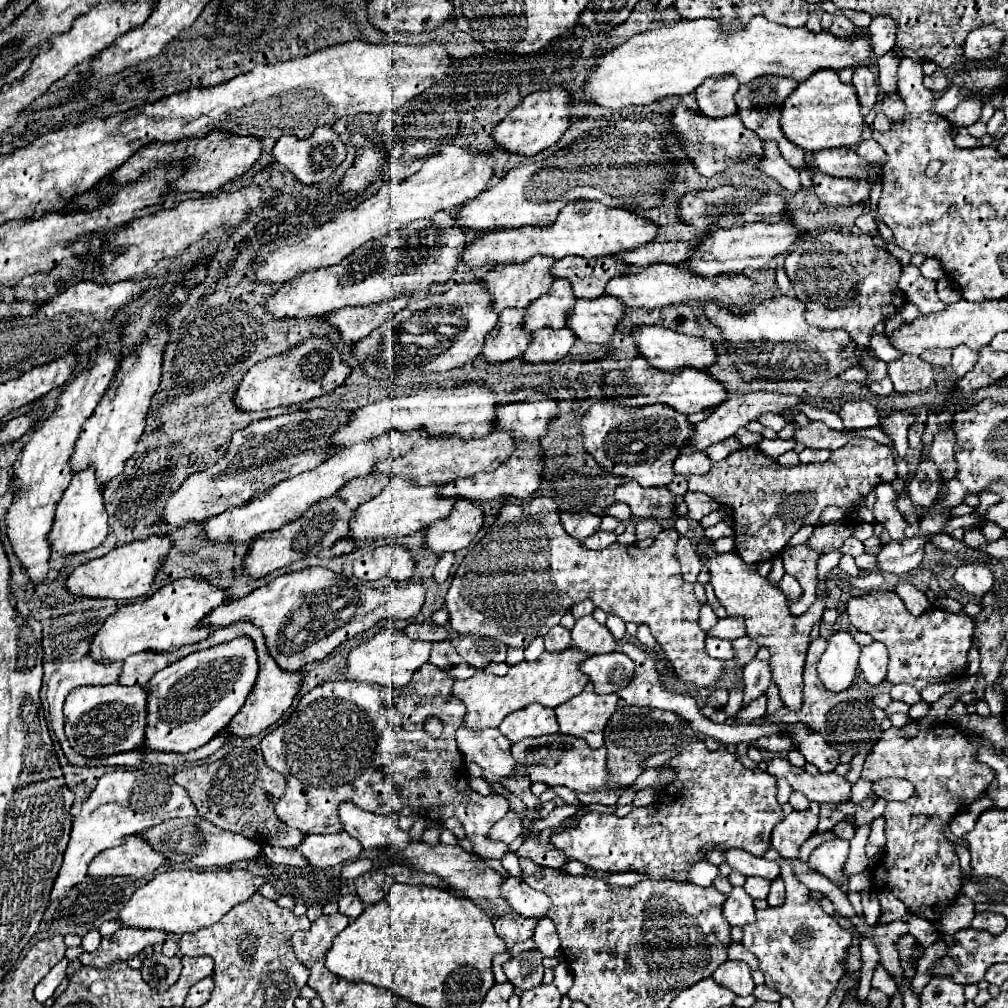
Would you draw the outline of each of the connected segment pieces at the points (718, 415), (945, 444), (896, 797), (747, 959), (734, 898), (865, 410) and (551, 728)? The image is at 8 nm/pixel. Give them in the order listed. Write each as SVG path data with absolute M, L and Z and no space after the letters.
M756 391L756 393L746 393L746 395L744 393L732 393L722 401L722 405L718 405L714 409L714 413L710 417L706 417L704 421L694 425L694 433L690 435L690 439L686 439L680 453L686 453L686 455L700 453L710 445L732 437L740 427L744 427L748 421L754 421L758 415L762 415L762 413L780 413L784 409L796 407L798 403L802 403L802 397L798 397L798 395L780 395L780 393L768 393L768 391Z
M948 429L948 433L940 433L936 441L932 443L932 455L930 461L942 467L942 481L948 481L952 477L952 445L956 443L954 431Z
M882 779L872 785L878 797L886 801L906 801L912 795L912 785L906 779Z
M732 943L728 949L728 959L736 959L736 961L744 961L750 969L758 969L758 961L744 949L742 943Z
M734 887L734 891L730 893L730 897L726 899L722 911L726 921L730 923L730 927L744 927L748 923L754 921L756 917L756 909L752 905L754 901L748 897L748 893L744 893L742 887Z
M848 401L840 409L840 417L848 429L868 429L880 425L878 409L868 401Z
M530 705L528 709L520 709L520 713L508 715L498 729L512 743L518 743L526 737L542 737L558 733L554 711L544 709L542 705Z

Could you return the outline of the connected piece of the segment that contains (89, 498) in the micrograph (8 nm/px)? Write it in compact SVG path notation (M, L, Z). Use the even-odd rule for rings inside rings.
M88 467L84 471L74 473L68 489L58 501L48 543L50 543L50 549L58 553L82 553L98 547L106 539L106 535L108 535L108 515L104 509L102 487L96 483L94 469Z

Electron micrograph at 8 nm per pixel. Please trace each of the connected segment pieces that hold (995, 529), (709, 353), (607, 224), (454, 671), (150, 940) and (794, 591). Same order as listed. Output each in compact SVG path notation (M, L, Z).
M990 521L982 523L982 533L986 535L988 541L996 541L996 539L1002 537L1002 529L996 523L990 523Z
M632 327L630 329L634 335L634 345L638 353L656 369L660 371L676 371L680 367L694 367L694 369L704 369L716 359L716 349L698 337L688 337L682 333L674 333L664 327Z
M576 201L568 203L556 217L554 225L536 229L510 229L510 231L492 231L482 237L468 239L462 261L468 267L484 267L484 265L508 265L508 263L524 263L534 255L546 255L554 259L564 259L568 255L578 257L602 257L614 255L620 249L634 249L636 245L650 243L656 237L656 225L648 219L638 217L632 211L620 207L608 207L592 201Z
M464 661L454 663L454 665L444 665L444 669L446 669L452 677L456 677L456 679L468 679L468 677L472 677L472 675L476 673L476 669L474 669L472 665L464 663Z
M124 927L118 929L114 935L108 935L102 939L100 947L94 953L82 953L78 959L82 965L90 967L108 967L116 959L128 959L134 953L140 953L146 945L156 945L166 941L166 933L154 931L154 929L134 929L134 927Z
M788 573L780 579L778 587L780 587L780 591L786 595L786 599L790 599L790 601L798 601L798 599L800 599L800 595L802 595L800 583L796 581L796 577L794 577L794 575L788 575Z

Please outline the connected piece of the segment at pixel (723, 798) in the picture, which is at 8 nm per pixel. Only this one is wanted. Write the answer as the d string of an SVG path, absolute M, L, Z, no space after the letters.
M680 737L680 739L676 741L676 745L674 745L674 751L676 751L676 755L674 755L664 767L674 769L676 775L674 775L674 779L672 779L670 785L666 785L662 791L658 791L656 801L654 801L652 805L648 805L648 807L634 807L626 817L616 817L614 813L598 813L598 811L584 813L584 815L578 819L578 823L576 823L574 827L568 827L568 829L564 829L564 831L560 831L560 833L552 831L550 841L552 841L552 845L554 845L558 851L562 851L562 853L566 855L566 861L580 861L580 863L584 863L588 869L594 869L594 871L612 871L612 873L616 873L616 871L636 871L636 873L646 873L646 875L650 875L652 879L672 879L670 875L680 873L680 871L686 871L686 863L702 861L704 855L706 855L708 851L714 851L714 849L718 849L718 851L744 849L744 851L748 851L748 853L752 853L752 855L756 855L756 857L764 857L764 853L770 849L770 835L772 835L774 825L780 823L780 821L784 819L784 815L782 815L782 805L776 801L776 777L772 777L770 773L766 773L766 771L762 771L762 769L758 769L758 767L756 767L756 769L744 767L726 747L720 747L718 751L708 751L706 745L704 745L704 741L702 741L702 739L696 739L696 737Z

